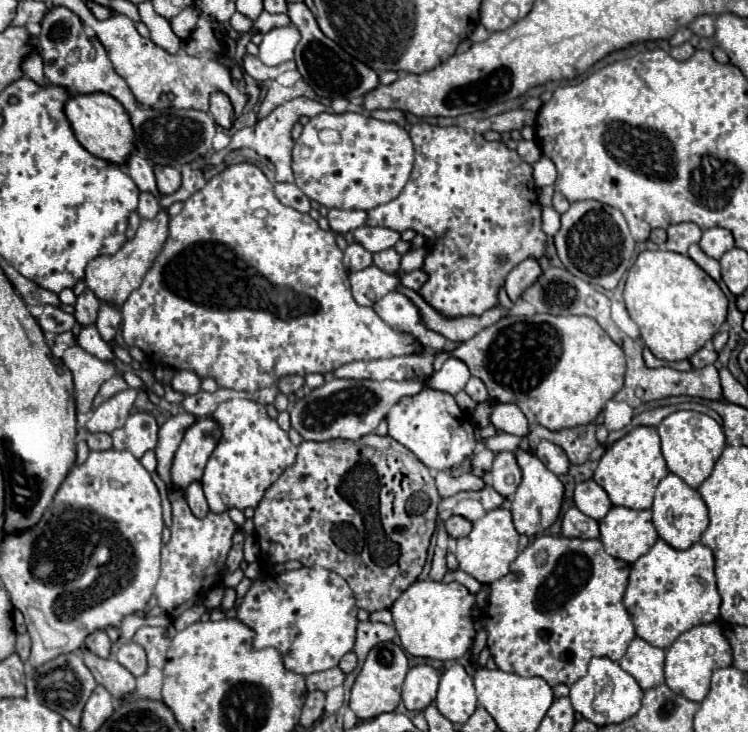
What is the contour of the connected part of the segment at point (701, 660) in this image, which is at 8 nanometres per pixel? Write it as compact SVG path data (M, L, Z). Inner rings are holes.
M720 622L698 624L688 632L680 634L678 640L666 650L666 684L672 692L702 702L710 690L710 676L716 668L724 668L732 664L732 648L726 638L726 626Z

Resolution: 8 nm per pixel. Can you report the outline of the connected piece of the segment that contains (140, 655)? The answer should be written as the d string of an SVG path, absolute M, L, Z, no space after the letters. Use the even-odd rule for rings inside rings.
M134 642L124 644L124 646L118 650L118 656L116 656L116 658L118 658L118 662L120 662L124 668L128 668L134 676L144 674L146 668L148 668L144 648L140 648L140 646L134 644Z

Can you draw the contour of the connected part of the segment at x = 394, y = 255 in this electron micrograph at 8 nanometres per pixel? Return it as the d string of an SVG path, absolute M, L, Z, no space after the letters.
M388 248L388 250L384 250L384 252L376 252L376 254L372 254L374 256L374 264L378 266L378 268L382 268L384 272L396 272L398 268L400 268L400 254L394 250L394 248Z

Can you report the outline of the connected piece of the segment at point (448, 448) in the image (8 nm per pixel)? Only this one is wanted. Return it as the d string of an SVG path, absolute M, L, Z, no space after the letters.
M424 388L416 396L402 398L386 416L388 436L398 440L402 446L410 448L428 468L450 470L470 456L476 448L476 436L472 422L464 416L454 396L438 390Z

